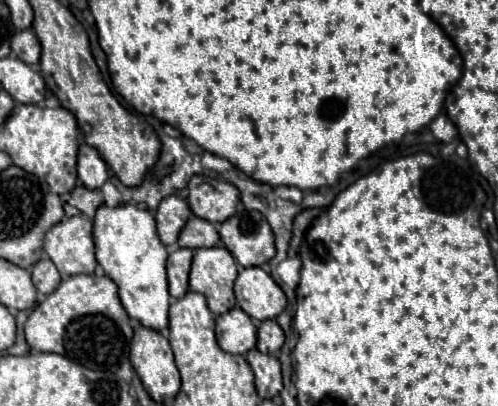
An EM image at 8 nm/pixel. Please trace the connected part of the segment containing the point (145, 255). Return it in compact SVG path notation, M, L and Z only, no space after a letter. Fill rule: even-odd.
M100 204L94 216L94 244L96 260L118 286L118 296L128 316L148 328L164 330L168 326L170 306L166 282L168 252L156 234L154 216L134 204L120 204L114 208Z

